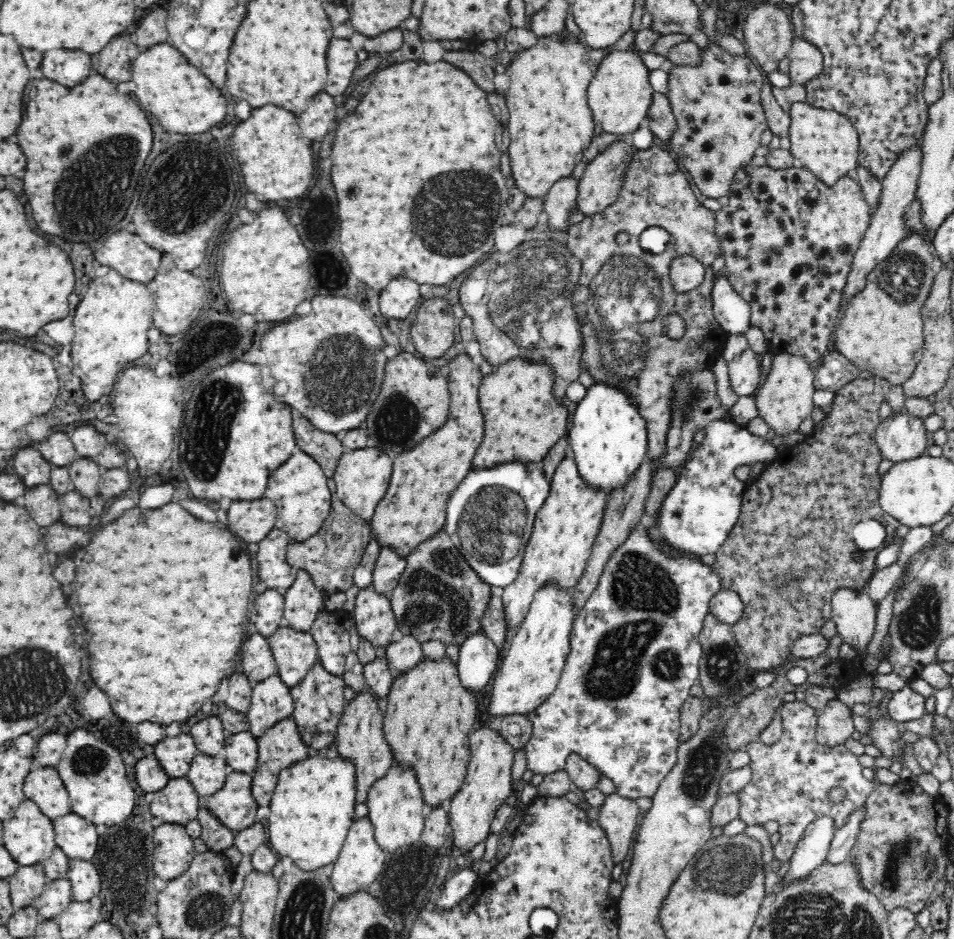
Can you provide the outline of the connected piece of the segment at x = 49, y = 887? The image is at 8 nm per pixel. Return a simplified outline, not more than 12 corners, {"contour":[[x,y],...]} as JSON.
{"contour":[[49,880],[32,902],[40,919],[56,919],[72,902],[70,881]]}

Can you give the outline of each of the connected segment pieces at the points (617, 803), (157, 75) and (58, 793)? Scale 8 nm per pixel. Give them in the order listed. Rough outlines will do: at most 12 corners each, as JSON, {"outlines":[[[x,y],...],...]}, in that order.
{"outlines":[[[617,792],[599,807],[598,823],[613,861],[630,858],[638,805]],[[170,42],[142,52],[136,98],[168,132],[200,134],[226,100]],[[35,765],[23,784],[50,820],[71,813],[54,768]]]}

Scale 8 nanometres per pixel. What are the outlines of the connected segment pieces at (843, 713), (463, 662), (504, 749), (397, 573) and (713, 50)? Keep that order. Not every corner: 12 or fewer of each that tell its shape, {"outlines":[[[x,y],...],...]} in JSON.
{"outlines":[[[830,700],[819,713],[818,743],[834,746],[852,738],[852,710]],[[483,631],[464,641],[462,686],[482,692],[502,651]],[[472,732],[466,778],[450,800],[452,846],[487,838],[512,794],[512,745]],[[380,549],[371,584],[388,595],[405,571],[405,557]],[[708,40],[668,67],[667,143],[723,199],[766,130],[763,71]]]}

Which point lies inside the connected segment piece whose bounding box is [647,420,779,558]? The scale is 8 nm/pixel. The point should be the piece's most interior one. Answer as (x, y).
(696, 517)

